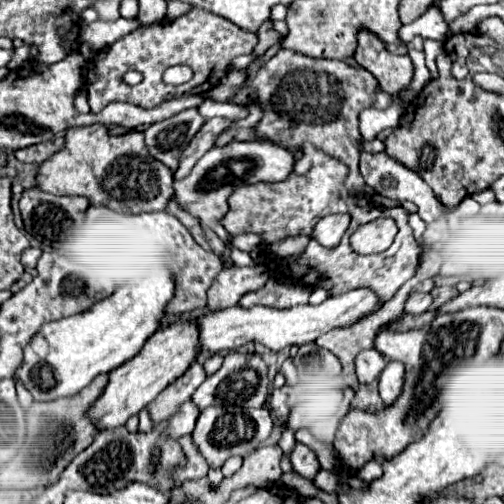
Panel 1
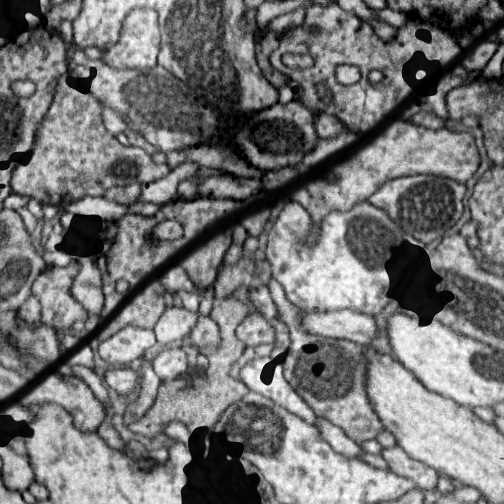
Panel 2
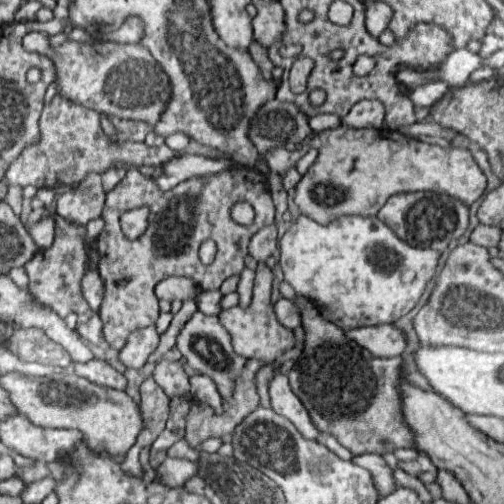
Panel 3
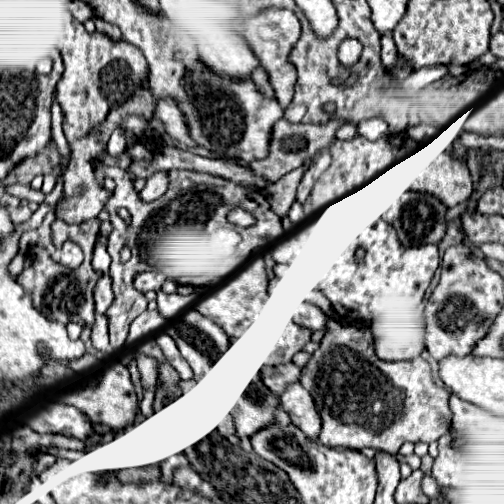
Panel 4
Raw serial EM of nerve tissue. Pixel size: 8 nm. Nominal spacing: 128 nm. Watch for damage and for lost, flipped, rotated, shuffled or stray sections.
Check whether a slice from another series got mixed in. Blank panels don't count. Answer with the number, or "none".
none

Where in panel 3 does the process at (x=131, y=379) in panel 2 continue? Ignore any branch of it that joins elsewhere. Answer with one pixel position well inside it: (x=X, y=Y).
(x=97, y=371)

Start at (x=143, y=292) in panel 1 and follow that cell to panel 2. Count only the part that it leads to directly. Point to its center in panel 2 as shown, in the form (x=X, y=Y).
(x=463, y=369)

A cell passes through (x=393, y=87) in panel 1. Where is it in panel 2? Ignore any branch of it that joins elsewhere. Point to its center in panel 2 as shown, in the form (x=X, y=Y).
(x=138, y=48)

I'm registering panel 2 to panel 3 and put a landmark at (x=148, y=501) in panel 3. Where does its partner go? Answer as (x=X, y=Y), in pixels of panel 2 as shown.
(x=140, y=490)

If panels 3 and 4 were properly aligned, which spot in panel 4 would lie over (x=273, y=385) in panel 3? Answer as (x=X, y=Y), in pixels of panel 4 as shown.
(x=279, y=382)

